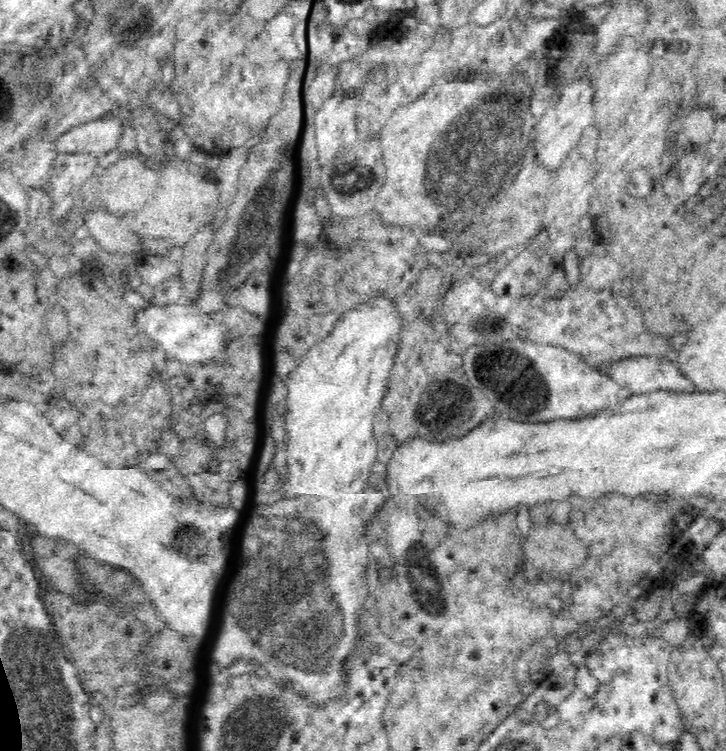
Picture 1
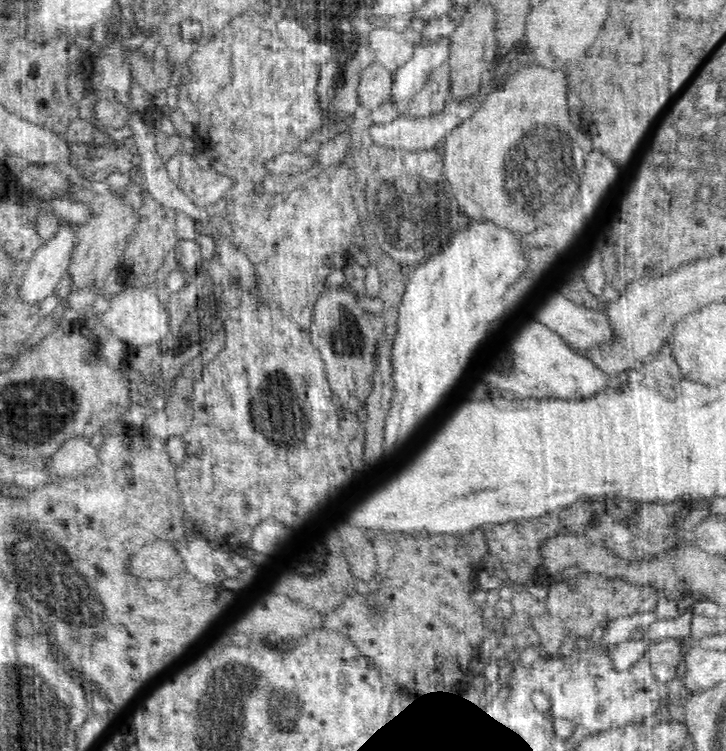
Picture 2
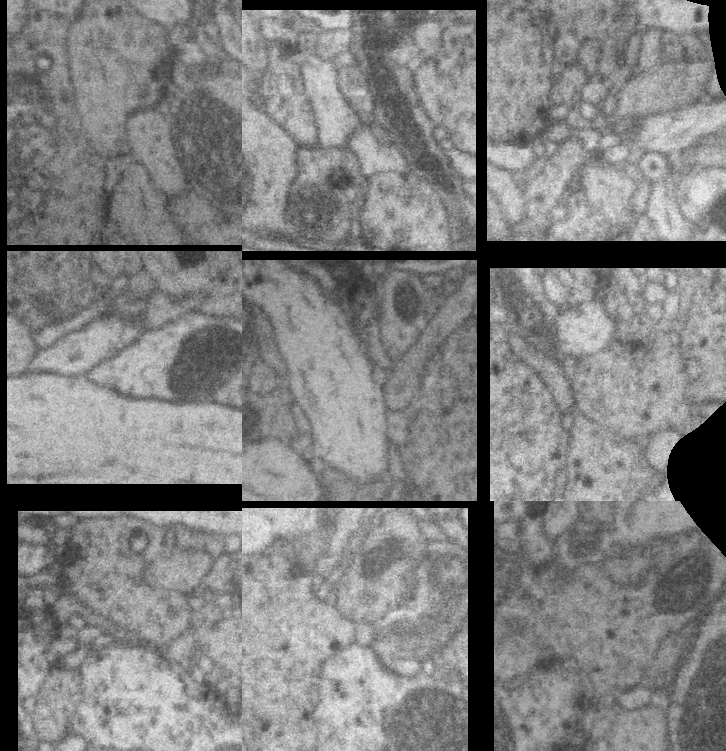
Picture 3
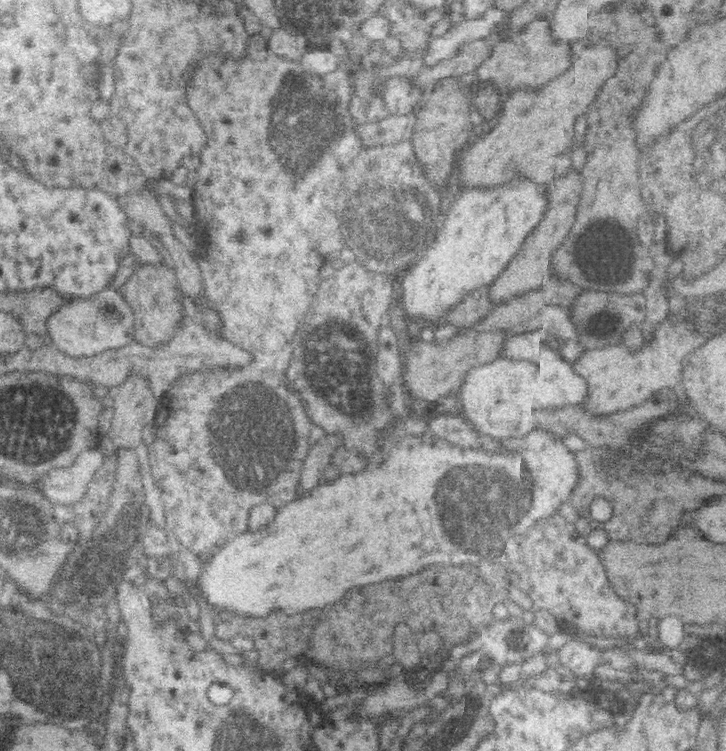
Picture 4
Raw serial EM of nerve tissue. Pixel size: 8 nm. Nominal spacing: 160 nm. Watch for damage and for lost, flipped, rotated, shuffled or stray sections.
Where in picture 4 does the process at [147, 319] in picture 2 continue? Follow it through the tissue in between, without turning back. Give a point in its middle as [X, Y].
[90, 327]

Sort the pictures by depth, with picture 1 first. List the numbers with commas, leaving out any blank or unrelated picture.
1, 3, 2, 4

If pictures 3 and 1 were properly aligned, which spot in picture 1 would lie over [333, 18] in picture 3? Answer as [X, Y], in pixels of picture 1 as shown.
[358, 8]

